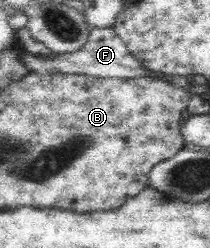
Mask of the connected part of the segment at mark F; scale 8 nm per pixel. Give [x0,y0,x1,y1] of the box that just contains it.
[23,28,149,78]

